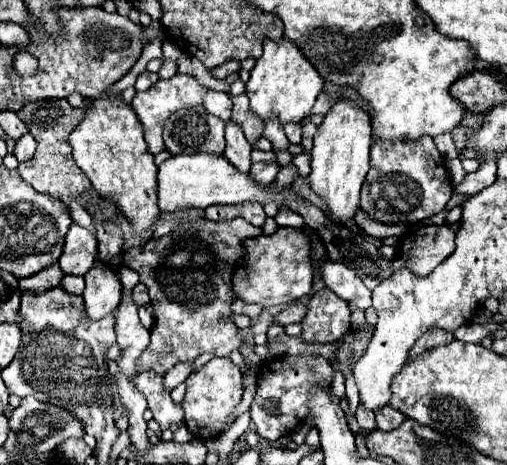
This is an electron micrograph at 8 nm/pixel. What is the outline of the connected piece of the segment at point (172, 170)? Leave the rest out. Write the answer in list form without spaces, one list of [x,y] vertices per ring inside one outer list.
[[[181,154],[171,156],[159,166],[157,194],[161,212],[173,212],[177,208],[207,208],[213,204],[241,204],[241,202],[279,202],[287,206],[287,194],[297,194],[293,188],[273,190],[271,186],[261,186],[251,180],[249,174],[241,174],[231,162],[215,154]]]

